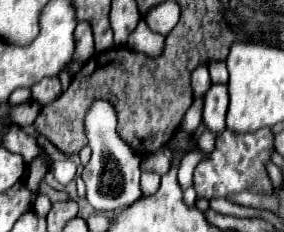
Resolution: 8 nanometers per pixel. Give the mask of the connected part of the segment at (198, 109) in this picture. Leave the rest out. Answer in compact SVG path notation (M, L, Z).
M204 96L194 100L192 108L186 112L186 116L182 120L182 128L186 128L188 132L196 130L200 126L200 122L202 122L202 108L204 108Z

